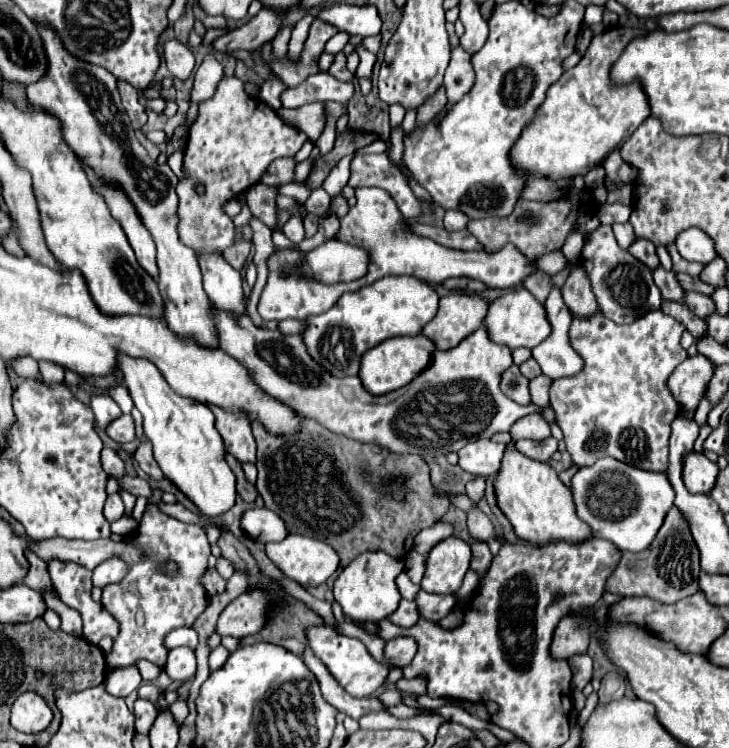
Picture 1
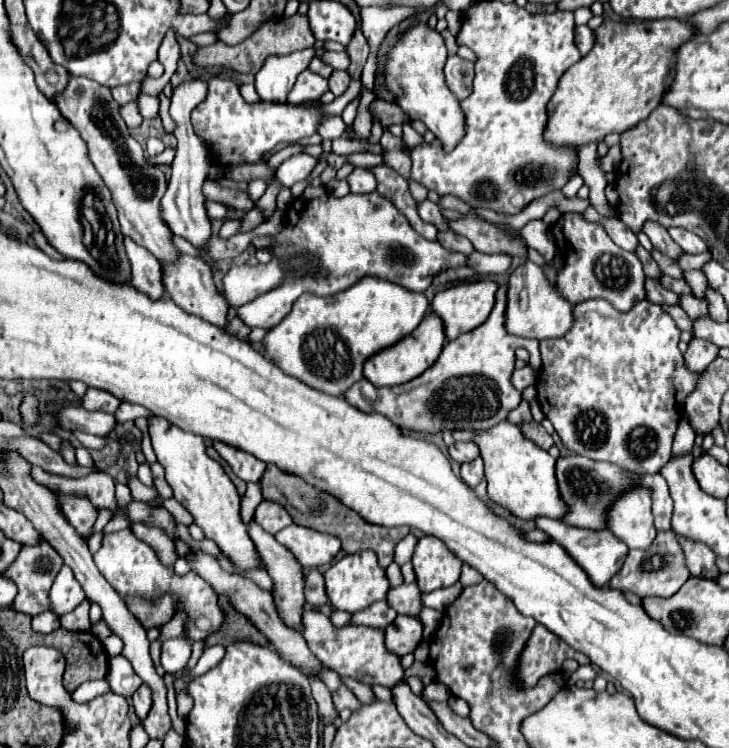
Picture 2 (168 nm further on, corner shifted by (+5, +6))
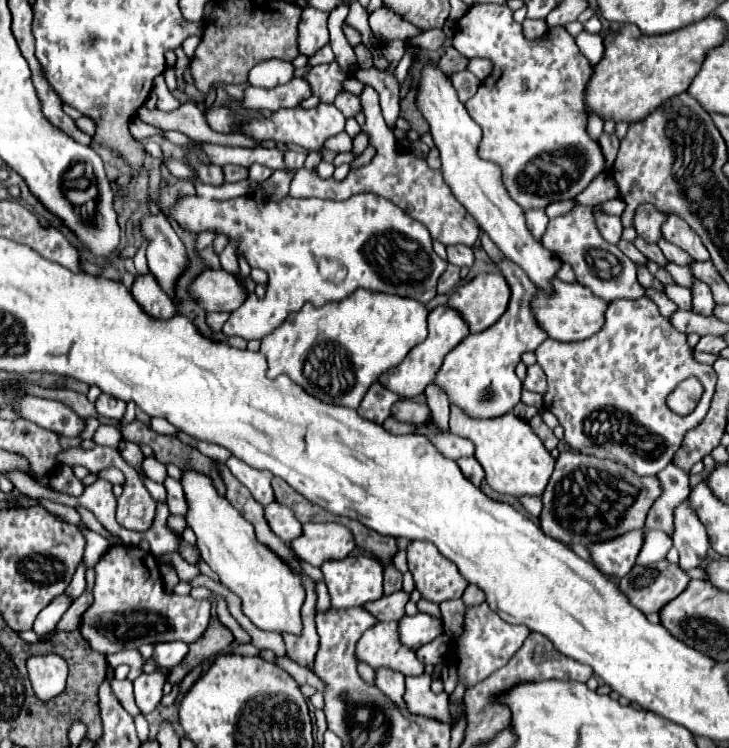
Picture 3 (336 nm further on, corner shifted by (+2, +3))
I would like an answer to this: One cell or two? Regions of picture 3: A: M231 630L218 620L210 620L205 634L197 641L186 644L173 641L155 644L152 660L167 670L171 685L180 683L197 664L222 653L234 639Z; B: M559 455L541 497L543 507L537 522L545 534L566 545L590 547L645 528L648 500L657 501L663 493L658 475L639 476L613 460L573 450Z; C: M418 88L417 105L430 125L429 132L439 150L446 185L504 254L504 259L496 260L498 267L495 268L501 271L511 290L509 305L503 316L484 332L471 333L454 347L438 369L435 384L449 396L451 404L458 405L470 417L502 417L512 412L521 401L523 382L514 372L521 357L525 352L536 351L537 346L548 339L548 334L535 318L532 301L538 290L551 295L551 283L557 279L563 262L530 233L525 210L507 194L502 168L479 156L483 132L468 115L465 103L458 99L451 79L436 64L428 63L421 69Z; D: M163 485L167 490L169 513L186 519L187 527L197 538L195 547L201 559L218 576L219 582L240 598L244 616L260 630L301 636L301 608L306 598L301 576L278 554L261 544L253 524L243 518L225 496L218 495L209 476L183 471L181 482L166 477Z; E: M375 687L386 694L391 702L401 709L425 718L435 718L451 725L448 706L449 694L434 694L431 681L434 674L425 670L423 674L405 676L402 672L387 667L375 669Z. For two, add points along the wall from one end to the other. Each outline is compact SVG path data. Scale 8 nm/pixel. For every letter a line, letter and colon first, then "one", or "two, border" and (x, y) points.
A: two, border (188, 644), (184, 657), (168, 671)
B: one
C: two, border (504, 257), (509, 258), (516, 264), (538, 289)
D: two, border (181, 482), (187, 507), (186, 518)
E: two, border (405, 676), (402, 696), (405, 708)

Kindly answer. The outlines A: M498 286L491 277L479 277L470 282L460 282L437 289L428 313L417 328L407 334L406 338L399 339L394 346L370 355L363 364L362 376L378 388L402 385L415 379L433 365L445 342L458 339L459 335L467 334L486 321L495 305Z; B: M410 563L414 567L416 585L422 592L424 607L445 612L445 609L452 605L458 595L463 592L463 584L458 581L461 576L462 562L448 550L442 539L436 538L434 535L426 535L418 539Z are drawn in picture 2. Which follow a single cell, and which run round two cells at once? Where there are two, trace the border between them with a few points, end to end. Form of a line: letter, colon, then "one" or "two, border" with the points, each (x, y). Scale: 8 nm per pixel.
A: two, border (428, 312), (434, 314), (442, 322), (446, 341)
B: two, border (457, 580), (448, 586), (442, 586), (422, 593)

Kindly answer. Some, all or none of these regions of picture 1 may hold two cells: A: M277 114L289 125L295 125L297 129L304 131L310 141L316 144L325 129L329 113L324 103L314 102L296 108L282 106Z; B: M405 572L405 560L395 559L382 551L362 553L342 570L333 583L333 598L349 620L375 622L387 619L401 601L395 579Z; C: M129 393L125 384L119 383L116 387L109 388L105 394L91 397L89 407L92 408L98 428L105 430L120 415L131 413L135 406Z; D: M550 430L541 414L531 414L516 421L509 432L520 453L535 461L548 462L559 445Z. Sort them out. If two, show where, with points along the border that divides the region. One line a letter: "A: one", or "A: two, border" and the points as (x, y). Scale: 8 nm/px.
A: one
B: one
C: two, border (105, 393), (118, 405), (122, 413)
D: two, border (550, 436), (541, 439), (520, 438), (515, 442)

